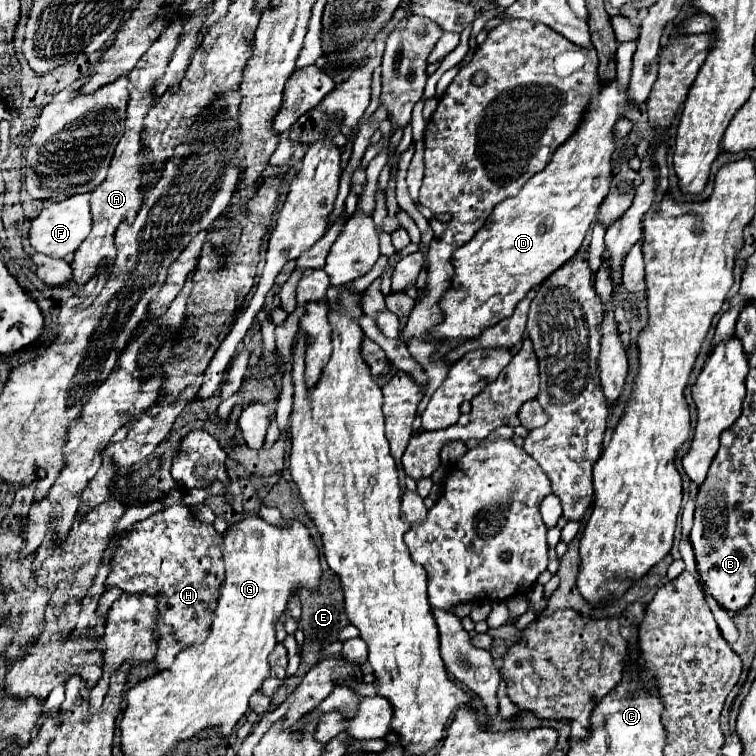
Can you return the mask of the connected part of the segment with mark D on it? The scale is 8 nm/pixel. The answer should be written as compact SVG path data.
M617 78L599 80L597 96L591 98L577 130L555 150L551 162L537 172L515 198L497 204L485 228L481 228L469 244L453 252L453 286L441 300L445 320L433 328L433 338L445 338L453 344L477 338L481 330L511 316L517 302L523 300L529 290L575 256L587 230L595 222L599 204L609 192L617 142L613 128L617 120L623 118L627 104L627 90L619 86Z

